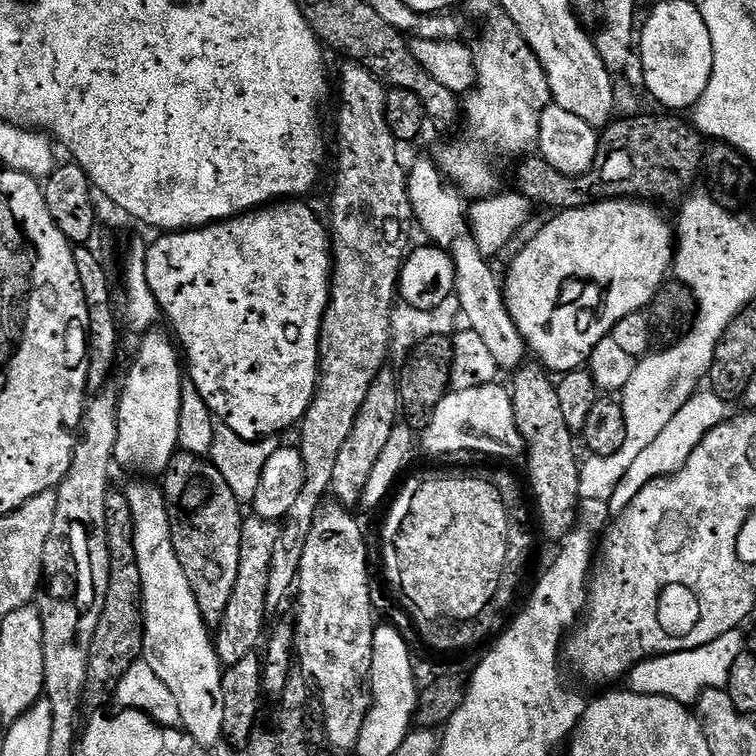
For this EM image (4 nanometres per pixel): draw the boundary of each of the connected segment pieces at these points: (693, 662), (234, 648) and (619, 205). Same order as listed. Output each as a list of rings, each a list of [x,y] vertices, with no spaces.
[[[743,631],[727,632],[706,646],[694,650],[672,652],[668,656],[654,656],[638,664],[626,677],[627,687],[647,696],[665,696],[679,704],[692,706],[708,688],[727,689],[734,662],[746,651]]]
[[[252,514],[245,519],[244,525],[242,526],[242,546],[240,547],[240,561],[238,562],[238,578],[236,579],[236,585],[234,586],[234,590],[230,594],[230,602],[226,606],[226,610],[224,611],[224,617],[222,618],[222,622],[218,626],[218,631],[215,633],[214,636],[214,643],[216,645],[216,653],[218,654],[218,658],[220,659],[221,665],[225,669],[233,668],[234,666],[238,666],[247,656],[253,655],[258,649],[261,647],[262,638],[260,640],[260,635],[264,632],[264,616],[268,612],[267,608],[267,576],[270,574],[270,566],[271,566],[271,559],[274,558],[274,550],[277,548],[277,544],[279,542],[279,534],[280,529],[277,527],[273,521],[270,520],[263,520],[261,516]]]
[[[612,199],[599,200],[592,205],[582,206],[580,209],[557,211],[552,216],[553,220],[515,258],[514,264],[508,270],[508,281],[505,279],[502,284],[504,302],[508,306],[508,313],[514,326],[518,326],[525,344],[528,345],[529,353],[543,364],[549,373],[563,374],[583,369],[589,363],[589,356],[595,347],[603,339],[611,337],[619,320],[635,312],[643,313],[657,290],[665,284],[666,277],[674,264],[674,228],[670,220],[668,224],[667,218],[655,207],[659,208],[655,203],[645,202],[641,199]]]

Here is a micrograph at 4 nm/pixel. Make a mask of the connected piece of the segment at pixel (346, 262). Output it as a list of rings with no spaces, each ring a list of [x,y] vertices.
[[[359,62],[345,63],[345,68],[340,72],[340,173],[336,176],[336,193],[332,196],[332,224],[330,220],[330,235],[332,237],[332,286],[328,293],[328,308],[324,311],[324,321],[320,327],[320,380],[316,383],[316,393],[306,410],[304,419],[298,425],[300,441],[298,447],[302,454],[304,463],[304,486],[302,494],[298,494],[298,502],[290,506],[287,516],[292,519],[292,532],[300,532],[304,524],[308,524],[309,518],[316,519],[317,512],[321,511],[325,503],[324,495],[329,495],[332,479],[334,478],[334,462],[338,462],[338,453],[342,451],[342,445],[346,438],[350,438],[350,430],[354,430],[354,418],[358,418],[358,410],[366,402],[366,394],[370,394],[370,386],[381,375],[380,367],[387,360],[390,360],[391,346],[391,312],[393,305],[398,300],[398,289],[400,287],[400,272],[404,268],[404,262],[408,253],[413,247],[412,228],[414,232],[414,217],[412,214],[412,203],[408,197],[408,172],[400,165],[400,156],[396,153],[398,141],[396,135],[390,130],[386,118],[386,98],[388,88],[380,77],[375,76],[364,64]]]

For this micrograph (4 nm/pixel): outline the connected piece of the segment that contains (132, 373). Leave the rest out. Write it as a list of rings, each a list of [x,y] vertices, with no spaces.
[[[152,330],[141,339],[145,340],[136,352],[136,361],[133,362],[132,369],[128,372],[128,381],[122,385],[120,393],[114,460],[126,471],[137,472],[140,475],[137,477],[140,478],[156,478],[167,472],[178,451],[176,443],[182,440],[180,418],[186,395],[186,376],[182,371],[181,353],[173,337],[168,336],[163,336],[160,330]]]

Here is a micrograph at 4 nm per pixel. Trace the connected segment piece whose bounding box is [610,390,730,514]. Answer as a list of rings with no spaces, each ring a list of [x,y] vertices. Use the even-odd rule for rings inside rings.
[[[700,390],[692,396],[678,414],[667,423],[662,434],[655,438],[654,442],[647,446],[642,453],[635,453],[634,466],[626,471],[626,474],[616,484],[616,489],[610,501],[610,508],[613,513],[619,514],[625,508],[632,505],[632,499],[643,490],[652,480],[658,480],[666,476],[673,476],[675,472],[680,471],[684,467],[684,463],[690,458],[690,454],[694,454],[694,450],[702,442],[702,438],[706,438],[706,434],[710,434],[710,430],[714,430],[725,420],[729,419],[730,411],[729,401],[722,399],[714,391]]]

